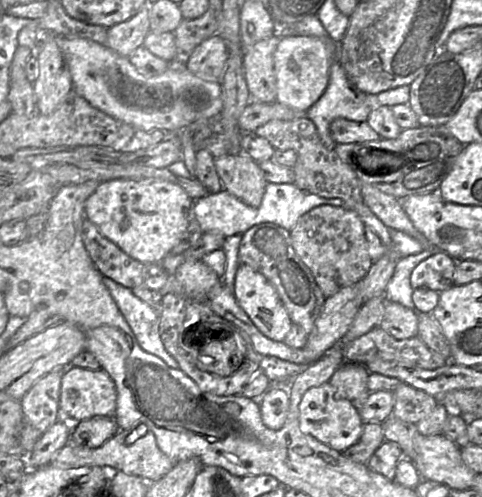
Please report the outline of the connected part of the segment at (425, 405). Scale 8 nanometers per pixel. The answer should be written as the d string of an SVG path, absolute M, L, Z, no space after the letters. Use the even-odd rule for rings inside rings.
M403 382L392 393L392 416L412 424L426 417L438 404L433 396Z

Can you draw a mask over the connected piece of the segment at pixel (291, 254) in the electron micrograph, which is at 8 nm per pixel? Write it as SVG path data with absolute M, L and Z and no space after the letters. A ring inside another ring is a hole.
M274 223L254 225L241 236L238 261L262 274L274 286L291 322L301 326L308 335L324 305L325 296L309 268L296 254L290 231Z

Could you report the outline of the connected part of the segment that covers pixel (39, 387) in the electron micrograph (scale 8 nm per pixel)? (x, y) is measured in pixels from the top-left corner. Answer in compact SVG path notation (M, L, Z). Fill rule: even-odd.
M57 368L41 377L20 400L23 419L41 433L60 418L59 395L65 368Z

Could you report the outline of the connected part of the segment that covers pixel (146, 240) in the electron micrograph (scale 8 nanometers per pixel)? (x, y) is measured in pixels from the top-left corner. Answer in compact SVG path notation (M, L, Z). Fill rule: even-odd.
M113 179L101 182L86 199L84 217L131 258L161 263L193 218L193 200L180 186L165 180Z

